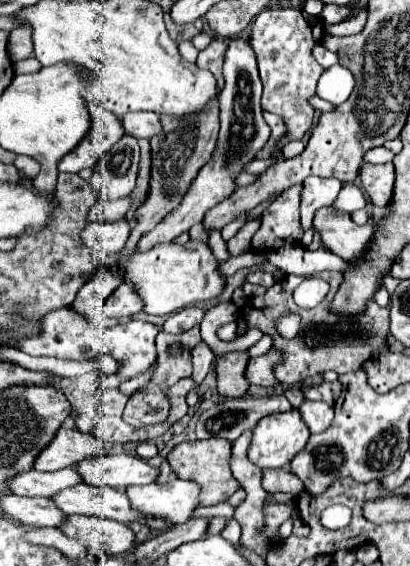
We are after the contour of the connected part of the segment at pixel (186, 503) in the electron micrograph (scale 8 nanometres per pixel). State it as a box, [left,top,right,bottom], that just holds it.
[124,460,200,523]

